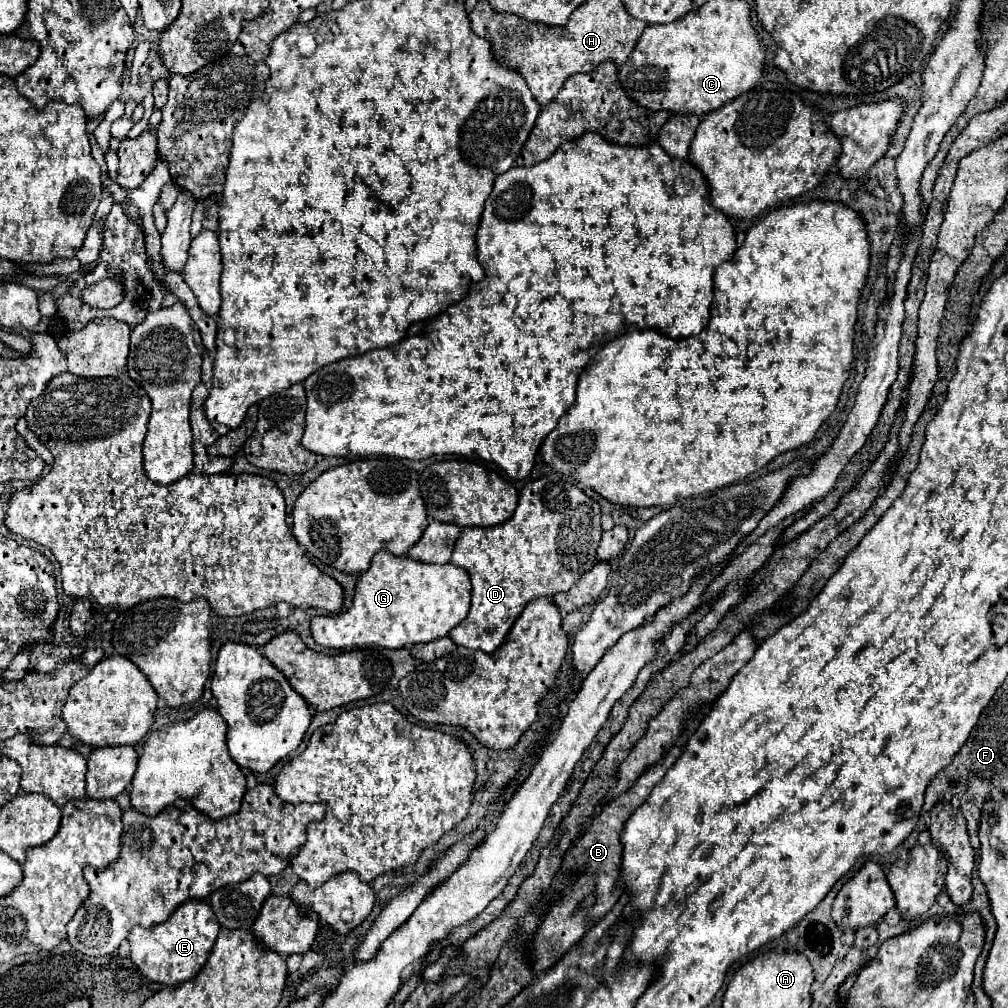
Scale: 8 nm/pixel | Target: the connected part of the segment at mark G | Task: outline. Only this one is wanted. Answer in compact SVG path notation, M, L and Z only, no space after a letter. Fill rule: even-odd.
M377 552L371 566L357 580L353 604L343 614L315 616L311 636L323 648L353 650L361 646L411 648L447 636L469 612L471 580L467 572L453 564L423 564L409 556Z

